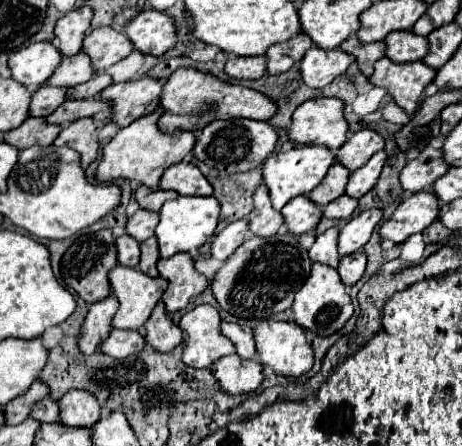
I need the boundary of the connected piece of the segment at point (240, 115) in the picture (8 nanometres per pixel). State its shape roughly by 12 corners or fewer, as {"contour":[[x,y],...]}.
{"contour":[[196,69],[164,83],[158,127],[202,131],[216,119],[268,121],[262,93]]}

